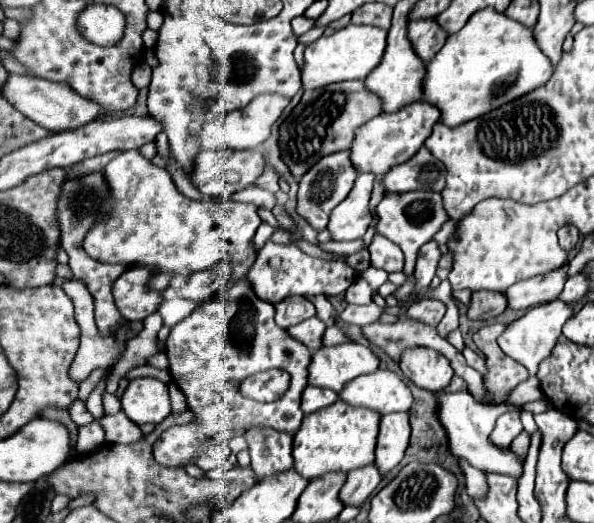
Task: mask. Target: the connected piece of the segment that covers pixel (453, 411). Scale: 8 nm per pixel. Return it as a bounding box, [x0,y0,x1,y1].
[438,391,522,477]

